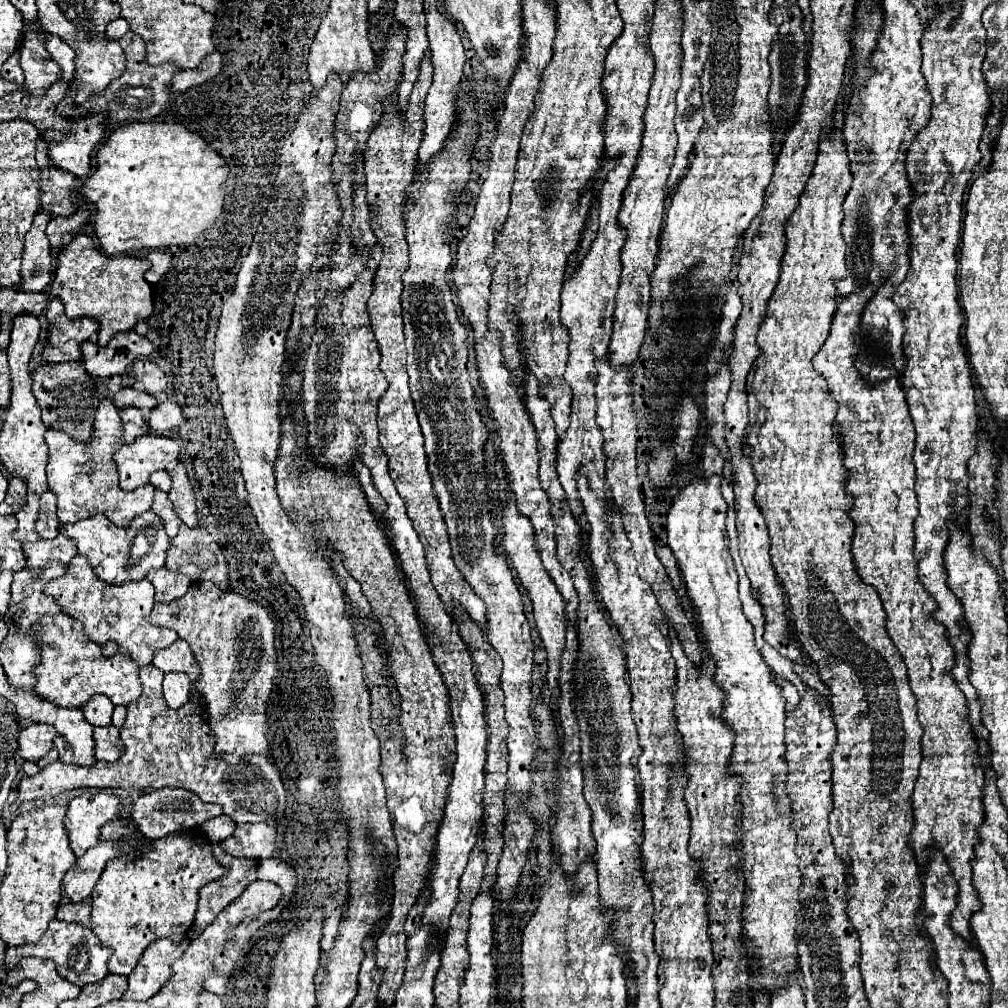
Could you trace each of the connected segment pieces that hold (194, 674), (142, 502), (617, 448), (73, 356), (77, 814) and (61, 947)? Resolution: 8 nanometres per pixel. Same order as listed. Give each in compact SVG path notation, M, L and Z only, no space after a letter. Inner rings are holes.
M177 639L171 647L159 649L153 659L161 659L161 665L159 667L165 673L169 673L169 671L183 671L183 673L187 673L191 677L193 685L195 685L195 681L201 675L201 669L197 665L195 657L191 655L189 645L185 641L181 641L181 639Z
M103 399L95 413L95 435L89 441L77 441L65 431L47 431L45 441L49 447L47 483L49 491L57 497L57 517L61 523L77 523L81 519L103 513L113 525L125 527L137 515L151 509L153 487L145 485L137 491L123 491L119 487L117 469L113 463L113 453L121 447L123 423L119 409L111 399Z
M609 357L597 361L597 385L595 385L595 397L597 397L597 415L595 421L601 429L603 435L603 453L605 453L605 469L607 469L607 483L613 493L613 501L619 507L619 513L623 517L623 527L627 533L627 539L631 541L633 557L637 561L637 573L639 577L651 585L651 591L661 607L661 611L667 615L671 627L675 629L683 651L691 661L699 667L703 661L703 647L701 641L691 625L691 621L685 617L683 609L679 607L679 599L673 591L673 585L667 577L665 567L661 565L659 557L655 555L655 543L651 535L651 527L645 517L645 507L643 507L643 495L641 495L641 485L637 479L637 417L635 417L635 407L633 407L633 391L631 391L631 375L627 367L619 367L613 371L609 365Z
M53 299L45 311L47 317L47 331L49 339L41 353L41 357L49 363L65 363L65 361L79 361L81 357L81 343L91 339L99 325L91 317L83 319L69 319L63 311L63 303Z
M87 791L69 803L65 827L69 831L71 849L77 857L97 845L101 825L119 817L121 807L119 797L103 791Z
M53 919L47 927L47 931L43 933L43 937L35 943L23 943L23 945L7 945L5 951L5 969L13 969L13 965L17 965L17 961L21 961L23 957L41 957L41 959L51 959L55 963L57 973L67 979L69 983L83 987L87 983L95 983L101 981L109 971L107 971L107 959L111 957L111 949L103 947L97 941L97 935L77 923L65 923L65 921L57 921Z

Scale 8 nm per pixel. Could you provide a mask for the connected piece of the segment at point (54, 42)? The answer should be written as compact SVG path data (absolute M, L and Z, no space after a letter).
M47 35L45 39L45 49L51 53L53 61L57 61L63 69L63 81L69 81L73 77L73 67L75 67L75 51L65 45L57 35Z

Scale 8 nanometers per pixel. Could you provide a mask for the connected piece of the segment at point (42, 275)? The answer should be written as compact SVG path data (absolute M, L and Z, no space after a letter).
M39 211L35 221L25 237L25 251L23 251L23 265L21 265L21 283L15 287L17 291L39 293L51 281L51 255L49 255L49 239L45 235L45 227L51 215Z

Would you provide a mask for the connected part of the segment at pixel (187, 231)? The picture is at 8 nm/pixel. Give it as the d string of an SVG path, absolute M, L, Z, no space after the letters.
M145 121L145 123L129 123L123 125L119 129L115 129L105 145L99 149L97 153L97 171L79 187L79 199L83 203L89 203L95 207L95 233L99 239L99 247L105 255L119 255L119 253L135 253L135 251L151 251L151 249L163 249L169 245L185 245L185 243L193 243L193 239L197 235L201 235L205 229L209 229L217 217L223 211L223 199L225 199L225 181L227 181L227 173L229 167L225 163L223 157L219 157L219 153L215 153L213 149L209 149L209 145L197 135L191 133L189 129L181 127L179 123L157 123L157 121Z

